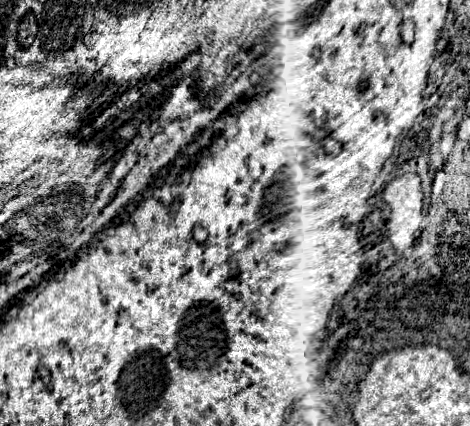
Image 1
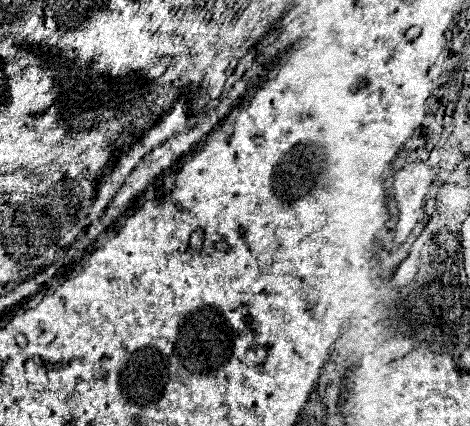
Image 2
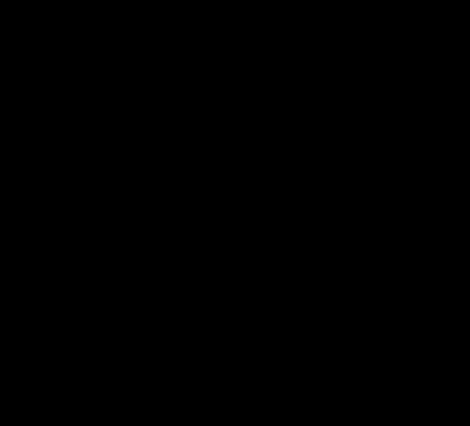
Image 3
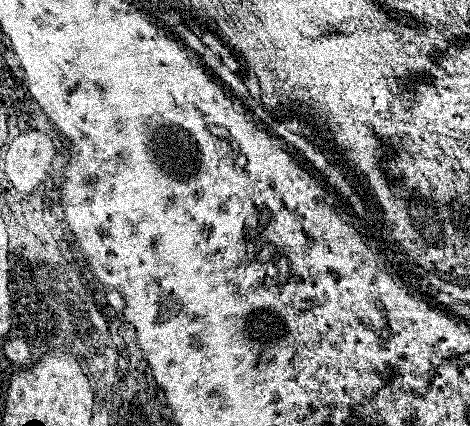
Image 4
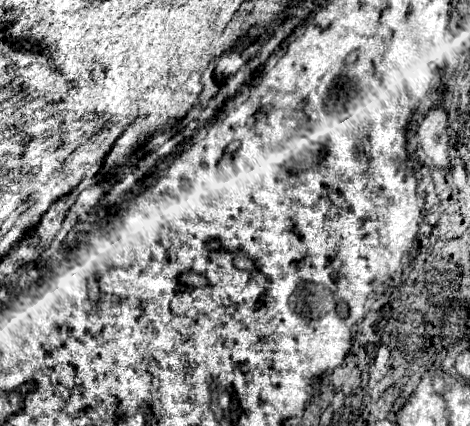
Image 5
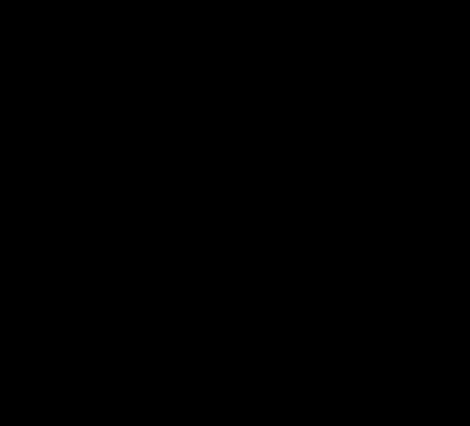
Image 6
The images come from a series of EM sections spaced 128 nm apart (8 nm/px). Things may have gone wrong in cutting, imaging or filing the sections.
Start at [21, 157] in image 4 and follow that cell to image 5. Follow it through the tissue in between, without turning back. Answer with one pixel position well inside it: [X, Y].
[435, 136]

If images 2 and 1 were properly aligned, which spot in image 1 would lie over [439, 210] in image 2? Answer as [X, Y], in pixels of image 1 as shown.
[440, 202]

